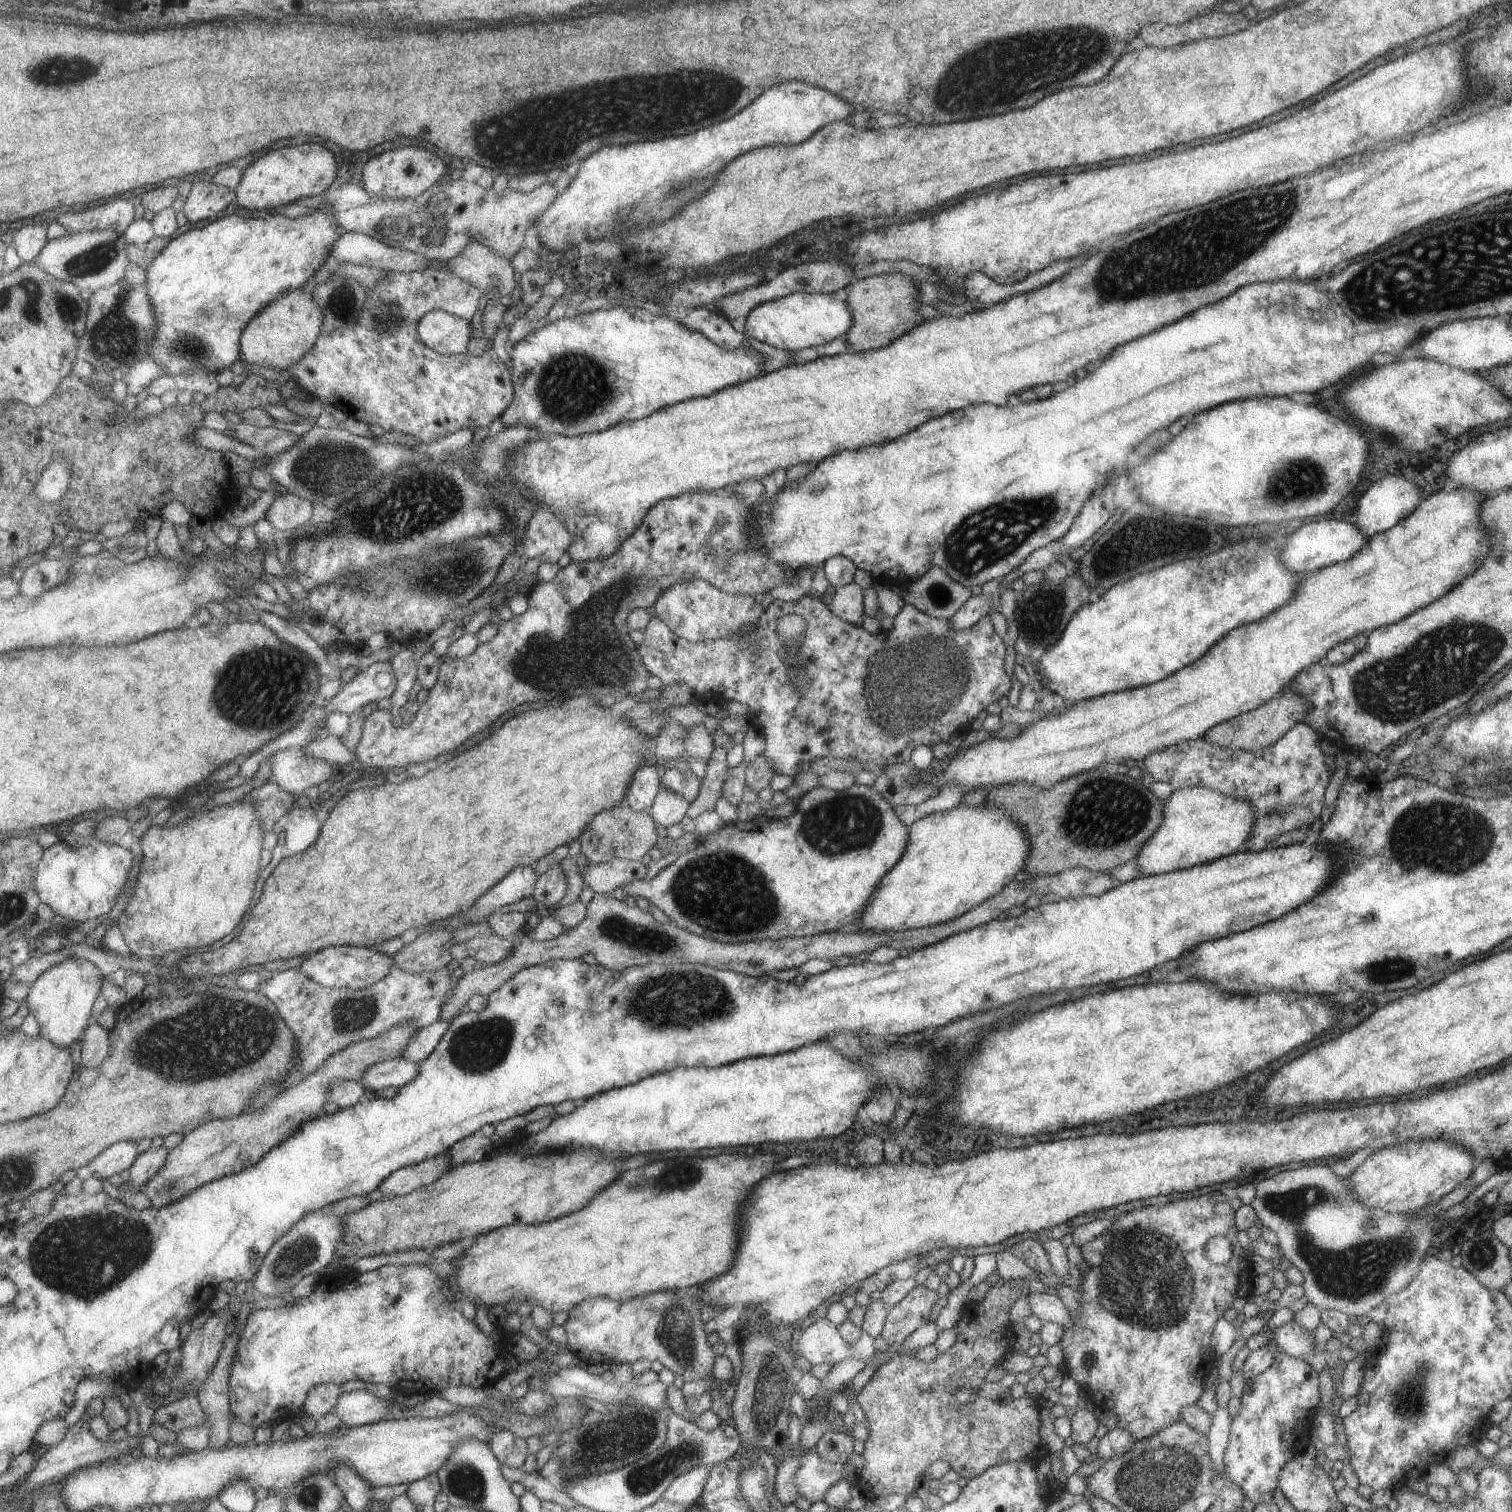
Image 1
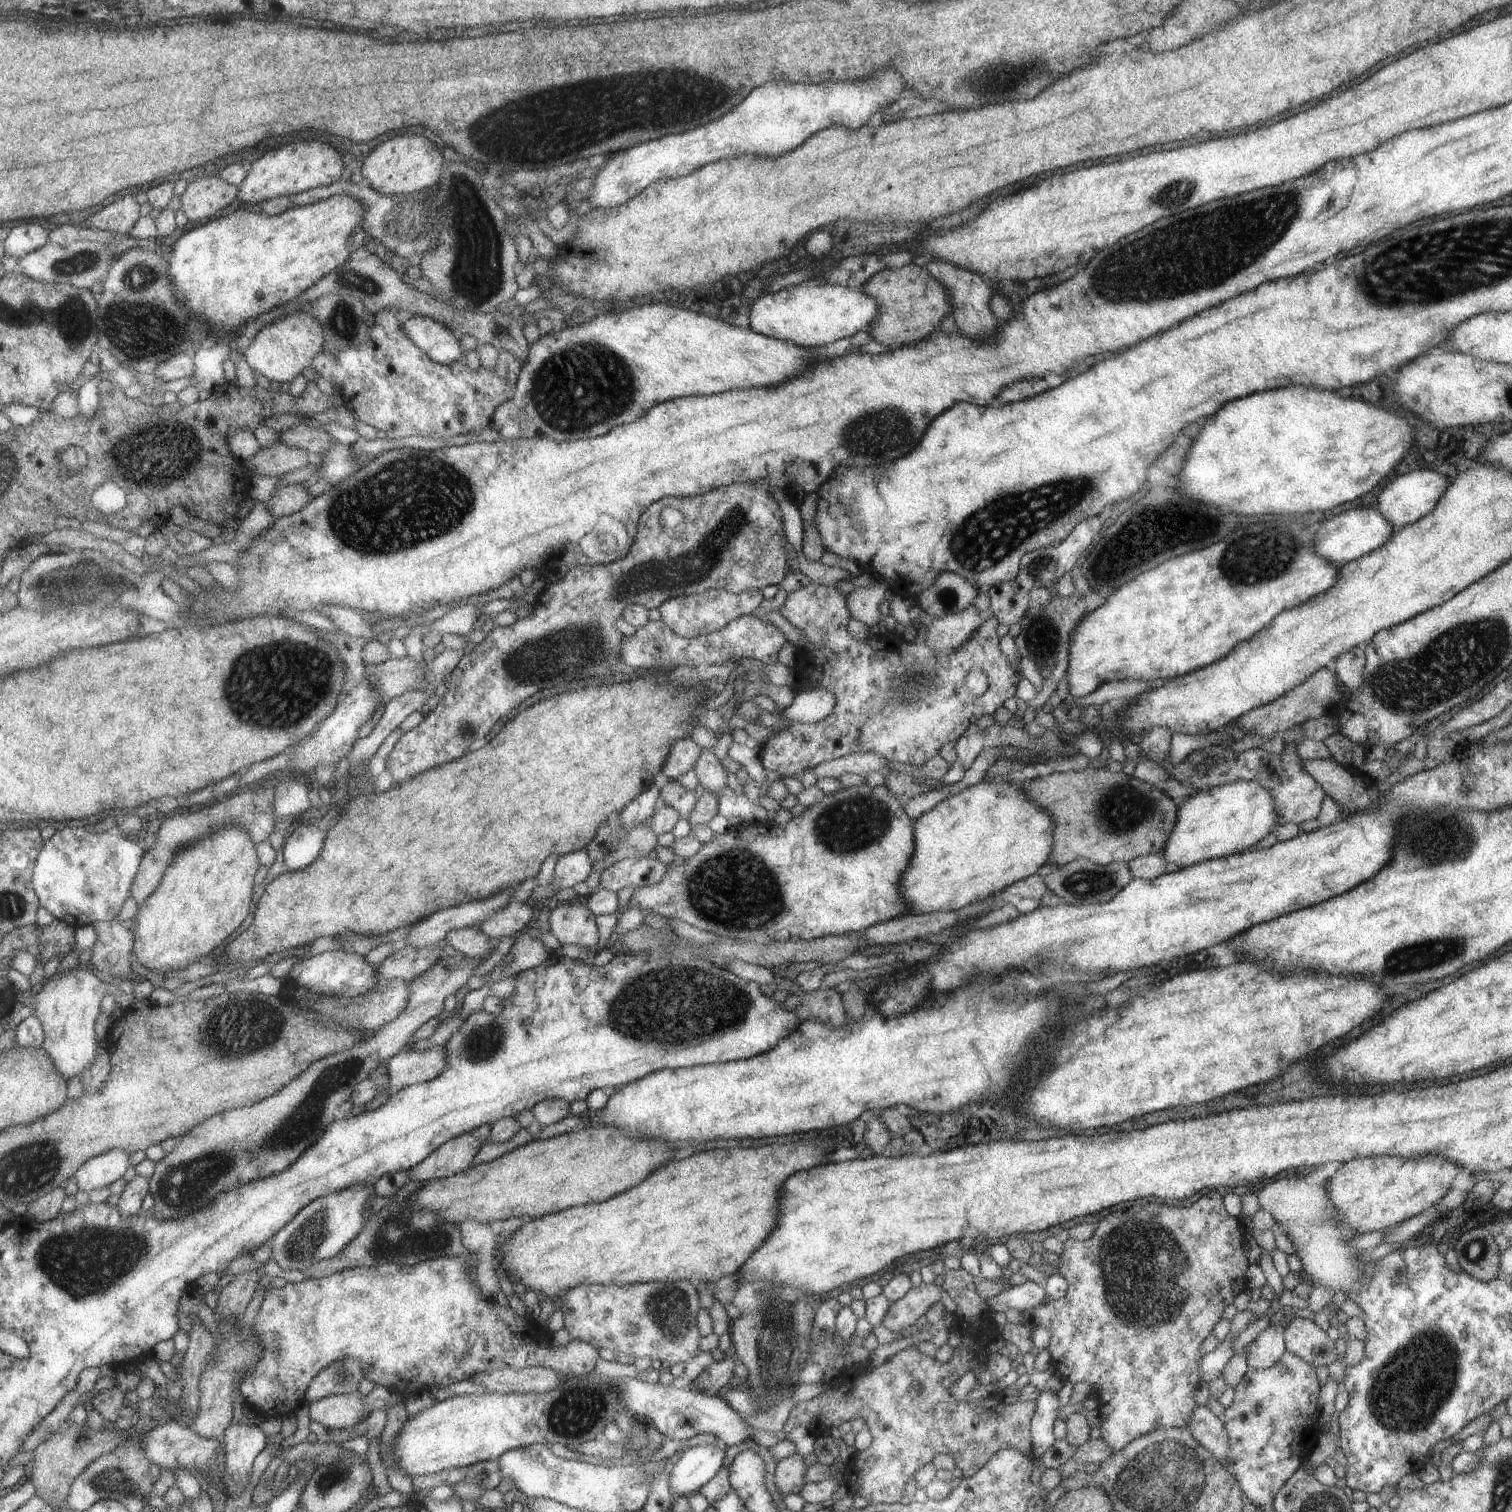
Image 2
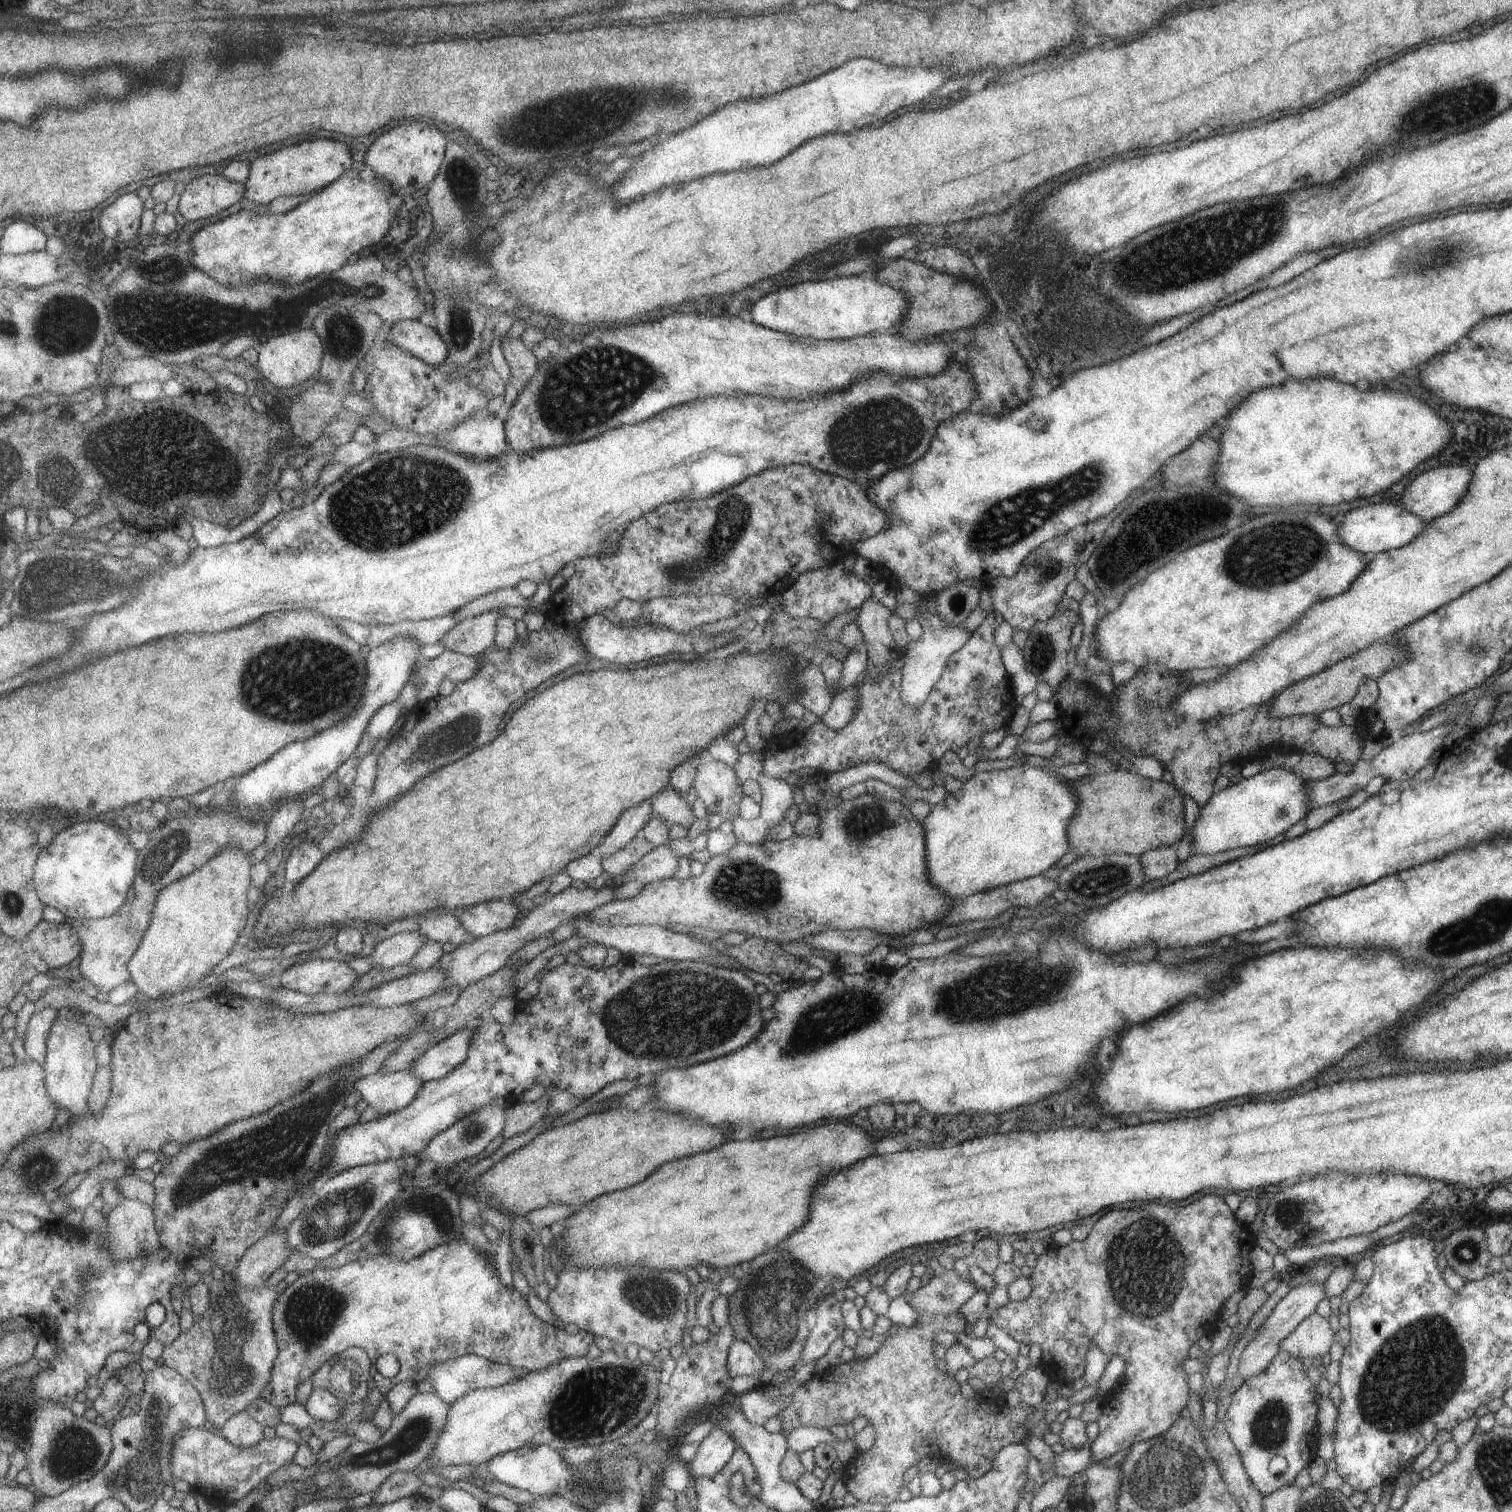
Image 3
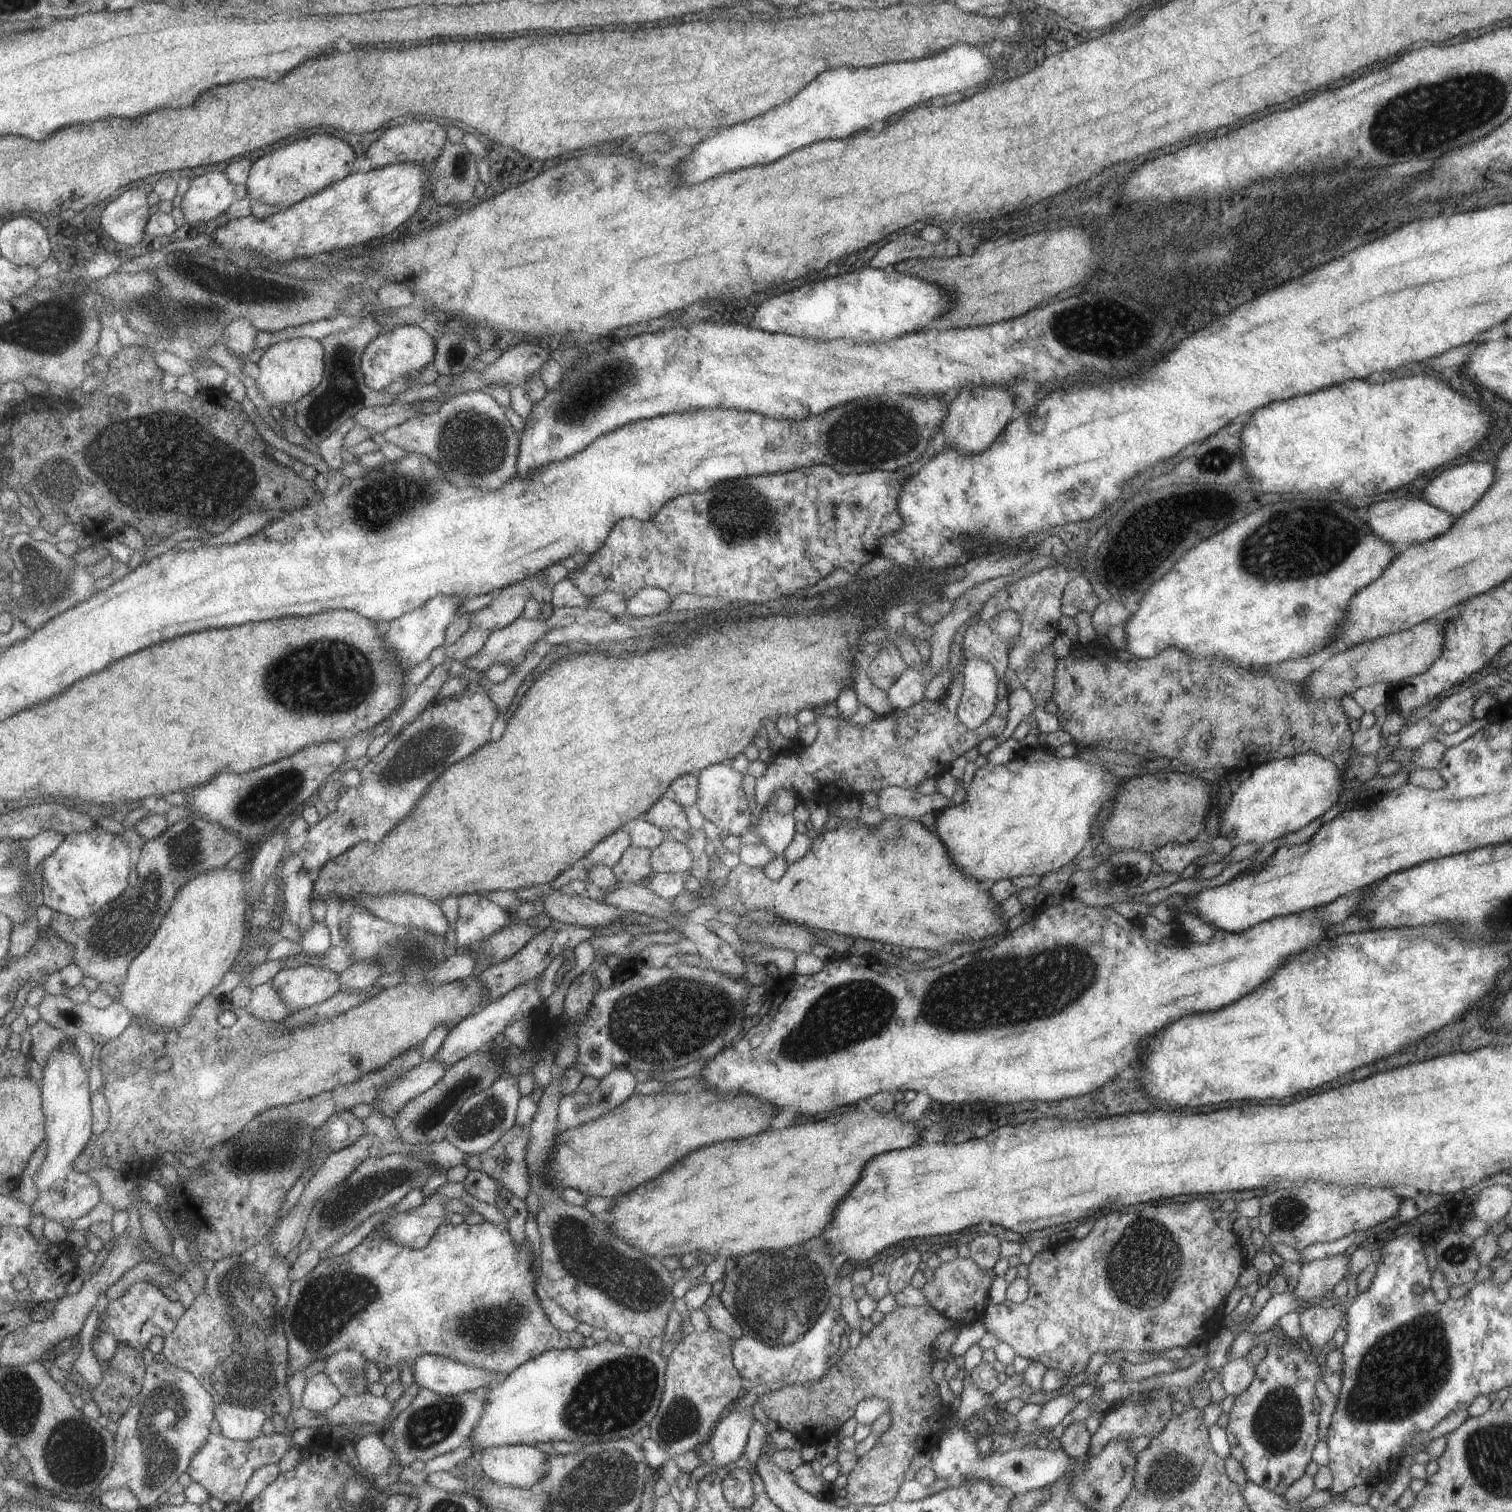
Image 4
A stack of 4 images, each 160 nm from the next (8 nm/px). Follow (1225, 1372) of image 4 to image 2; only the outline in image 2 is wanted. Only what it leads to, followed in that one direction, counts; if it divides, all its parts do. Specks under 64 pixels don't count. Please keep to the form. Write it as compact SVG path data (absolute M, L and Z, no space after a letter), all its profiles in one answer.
M1284 1314L1278 1326L1269 1326L1249 1340L1245 1352L1249 1369L1266 1369L1279 1360L1285 1351L1283 1332L1289 1318L1292 1317Z

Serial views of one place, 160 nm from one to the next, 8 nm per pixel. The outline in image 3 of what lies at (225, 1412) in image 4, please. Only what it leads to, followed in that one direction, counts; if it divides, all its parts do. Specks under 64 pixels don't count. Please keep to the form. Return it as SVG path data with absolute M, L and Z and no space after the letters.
M245 1411L230 1416L222 1428L223 1438L237 1448L255 1446L263 1436L262 1426L247 1415Z

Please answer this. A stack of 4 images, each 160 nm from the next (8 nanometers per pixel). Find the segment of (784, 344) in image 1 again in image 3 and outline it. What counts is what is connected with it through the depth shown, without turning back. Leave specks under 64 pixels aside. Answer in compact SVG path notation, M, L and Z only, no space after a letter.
M847 275L821 282L803 282L763 295L751 306L750 321L797 338L845 340L893 331L906 308L904 294L879 284L872 275Z

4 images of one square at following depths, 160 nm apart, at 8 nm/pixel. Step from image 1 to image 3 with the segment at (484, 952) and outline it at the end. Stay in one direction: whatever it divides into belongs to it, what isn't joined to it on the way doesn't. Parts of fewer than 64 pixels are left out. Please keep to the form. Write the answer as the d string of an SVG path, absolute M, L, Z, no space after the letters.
M457 914L431 915L428 918L421 915L418 916L418 921L419 932L426 934L427 938L435 940L440 945L449 942L449 944L457 946L473 940L473 937L469 936L463 928Z

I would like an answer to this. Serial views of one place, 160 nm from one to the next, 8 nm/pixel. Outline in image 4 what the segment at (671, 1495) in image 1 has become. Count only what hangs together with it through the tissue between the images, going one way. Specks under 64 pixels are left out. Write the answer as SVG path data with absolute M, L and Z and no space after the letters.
M751 1407L735 1412L732 1408L725 1412L712 1428L707 1440L712 1458L708 1464L722 1467L735 1462L744 1452L748 1432L755 1419Z

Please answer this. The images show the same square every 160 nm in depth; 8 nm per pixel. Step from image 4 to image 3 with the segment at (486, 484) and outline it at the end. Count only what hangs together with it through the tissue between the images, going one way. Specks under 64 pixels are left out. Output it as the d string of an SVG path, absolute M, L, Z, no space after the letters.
M486 408L478 410L474 415L466 418L462 423L453 427L449 431L437 433L437 443L435 446L445 447L446 449L461 453L466 457L474 459L490 459L502 455L509 445L504 435L504 424L497 419L496 415L489 416L486 414Z

